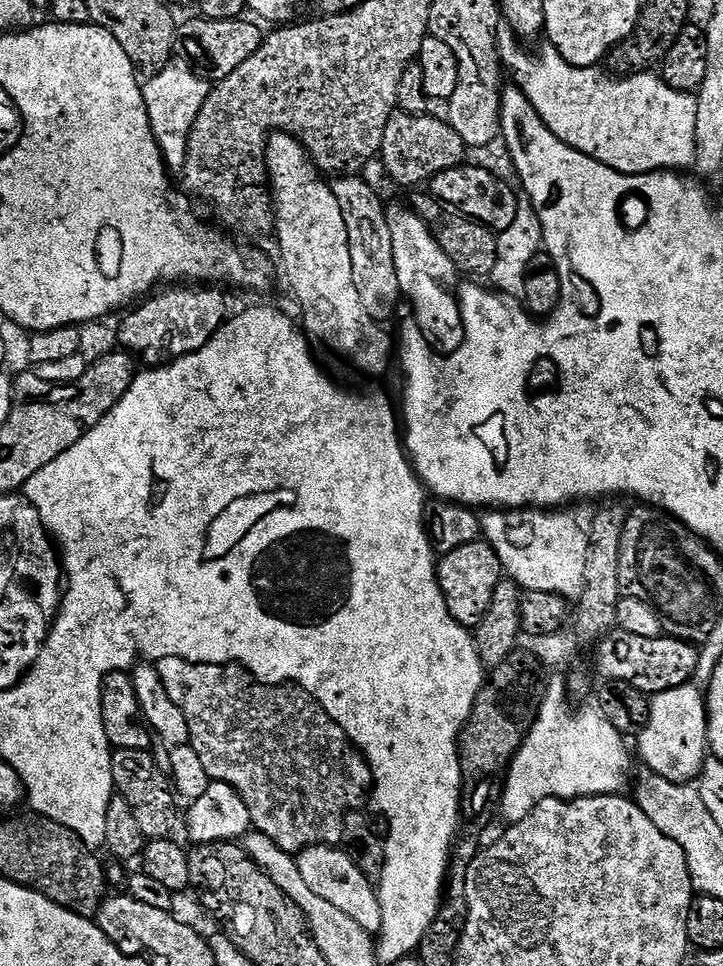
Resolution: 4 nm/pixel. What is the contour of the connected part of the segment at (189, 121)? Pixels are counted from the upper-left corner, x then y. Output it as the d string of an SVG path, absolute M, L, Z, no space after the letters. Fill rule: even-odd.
M173 63L162 69L157 76L147 77L142 84L148 121L160 144L164 163L172 170L183 169L184 160L188 156L188 139L192 133L192 127L210 91L209 81L195 67L184 64Z

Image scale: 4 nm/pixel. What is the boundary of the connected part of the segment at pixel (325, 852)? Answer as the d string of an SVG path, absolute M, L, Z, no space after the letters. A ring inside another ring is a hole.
M313 844L295 857L297 866L302 872L303 881L314 890L319 897L342 910L348 917L354 918L363 930L379 933L382 926L382 906L373 881L358 870L355 862L348 857L343 847L331 844Z

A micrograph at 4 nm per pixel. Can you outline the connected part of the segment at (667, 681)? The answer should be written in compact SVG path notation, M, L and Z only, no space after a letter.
M613 630L599 641L596 650L596 668L605 681L626 682L645 694L664 692L689 683L697 675L699 666L700 648L669 634L643 637Z

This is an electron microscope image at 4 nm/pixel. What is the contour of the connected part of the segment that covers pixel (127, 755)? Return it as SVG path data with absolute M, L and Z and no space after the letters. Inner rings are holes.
M115 749L112 754L112 782L120 797L130 802L130 810L134 810L134 818L138 821L145 841L166 840L173 835L178 796L169 777L158 770L151 751Z

